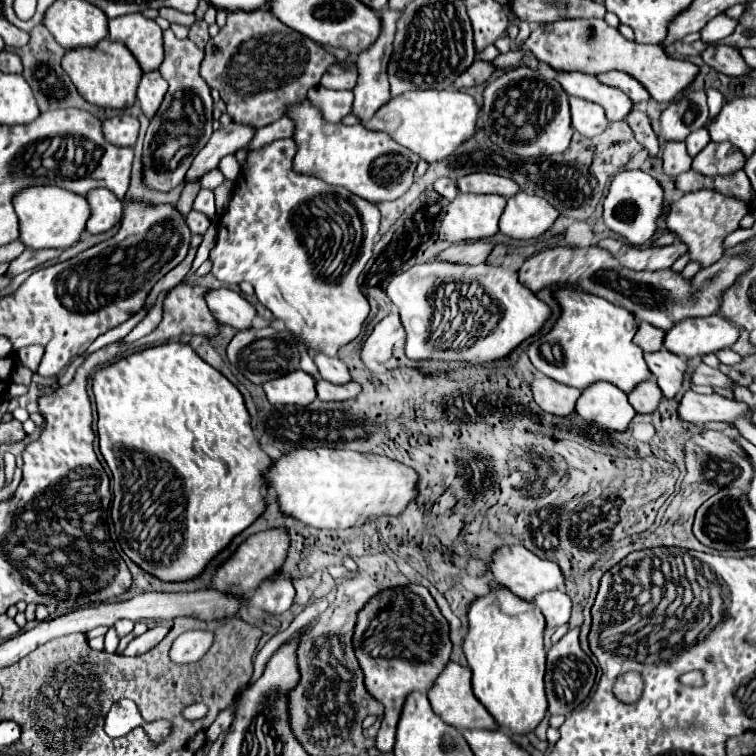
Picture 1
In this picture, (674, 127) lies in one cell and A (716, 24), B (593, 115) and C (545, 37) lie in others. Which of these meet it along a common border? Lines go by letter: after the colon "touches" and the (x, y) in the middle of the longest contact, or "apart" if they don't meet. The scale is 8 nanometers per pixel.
A: apart
B: apart
C: touches (677, 96)

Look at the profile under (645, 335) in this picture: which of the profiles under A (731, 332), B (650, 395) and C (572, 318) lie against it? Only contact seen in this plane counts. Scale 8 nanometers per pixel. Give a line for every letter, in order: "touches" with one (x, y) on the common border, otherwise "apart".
A: touches (663, 338)
B: apart
C: touches (633, 338)

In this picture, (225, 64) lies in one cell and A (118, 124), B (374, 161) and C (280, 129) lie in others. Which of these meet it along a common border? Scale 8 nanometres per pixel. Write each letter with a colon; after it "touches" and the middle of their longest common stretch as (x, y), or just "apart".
A: apart
B: touches (295, 105)
C: touches (271, 122)

